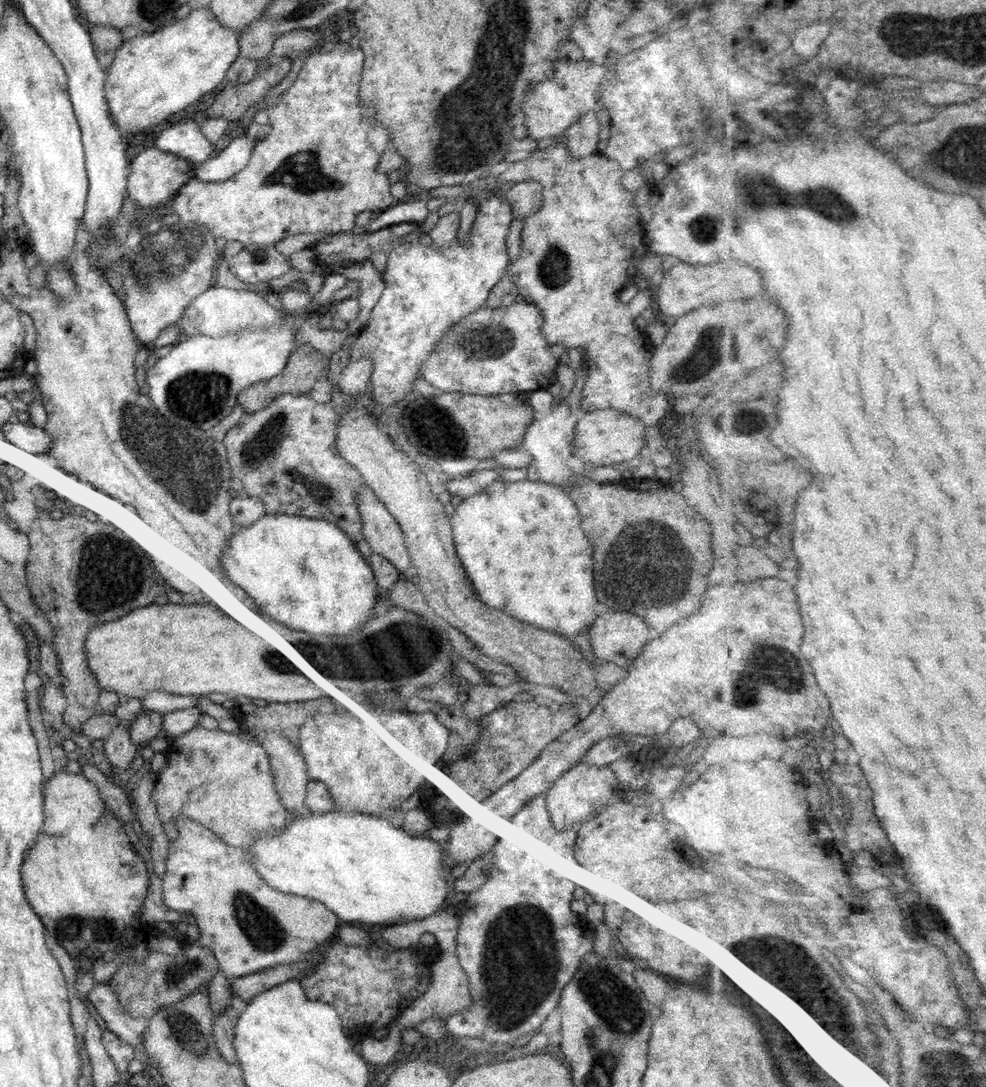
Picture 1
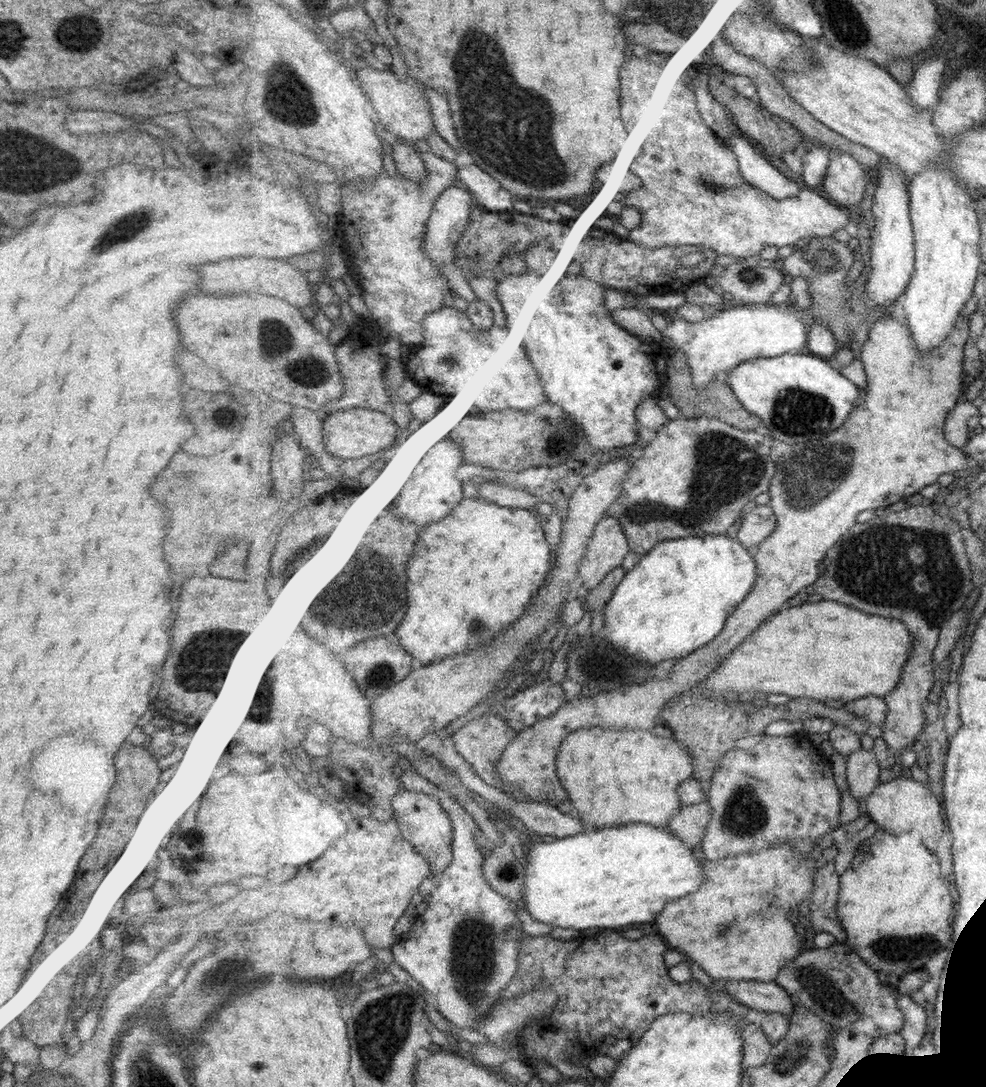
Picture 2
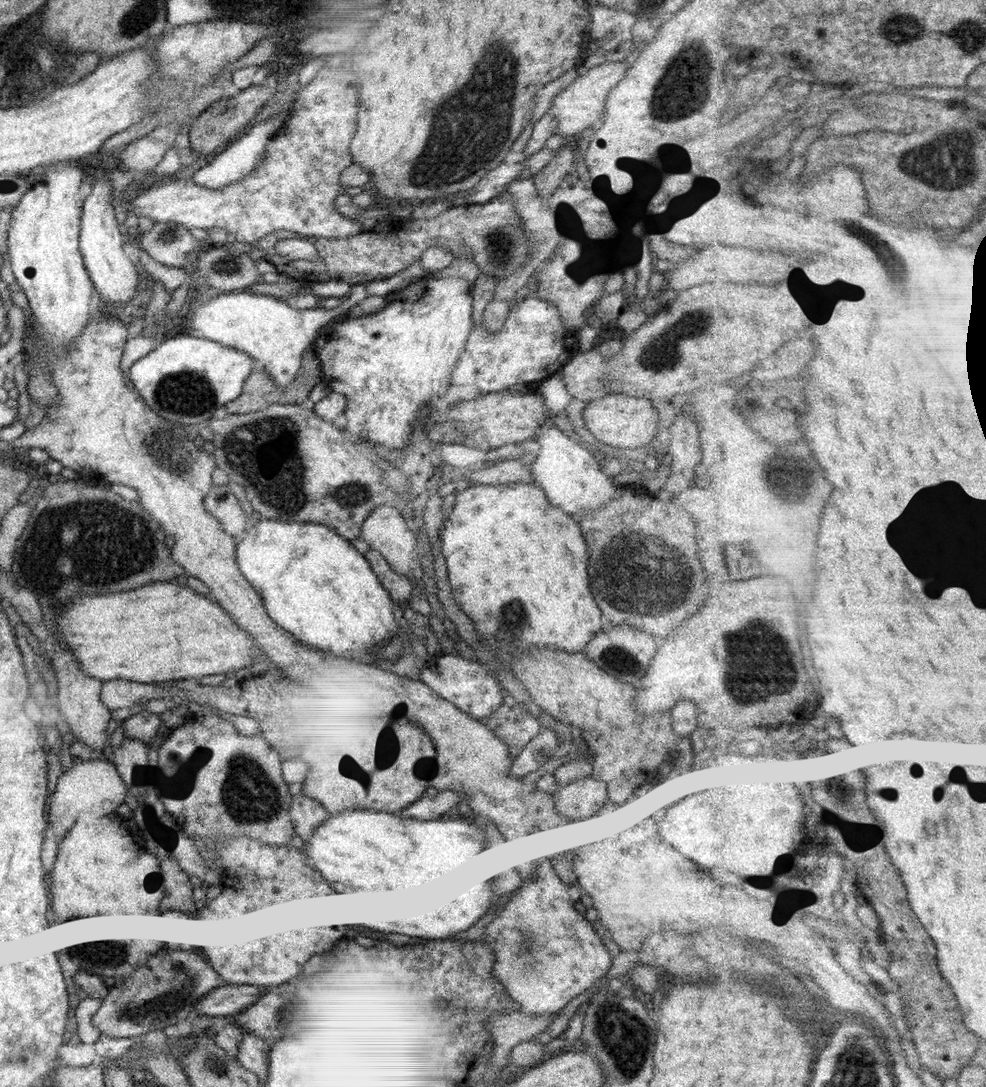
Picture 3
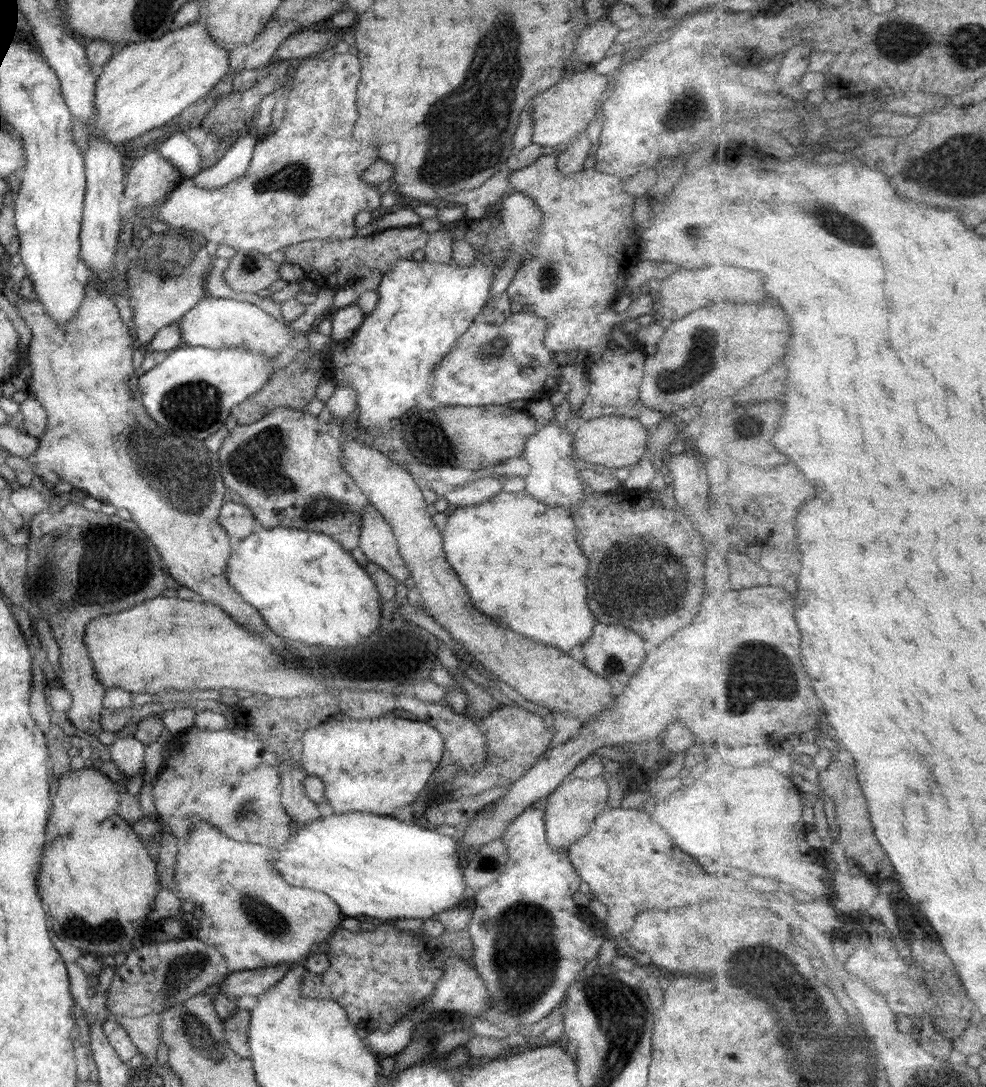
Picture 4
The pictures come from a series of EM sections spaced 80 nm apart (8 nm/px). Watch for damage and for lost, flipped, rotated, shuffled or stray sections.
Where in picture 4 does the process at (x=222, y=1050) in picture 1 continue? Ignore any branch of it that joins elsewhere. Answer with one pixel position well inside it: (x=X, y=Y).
(x=236, y=1029)

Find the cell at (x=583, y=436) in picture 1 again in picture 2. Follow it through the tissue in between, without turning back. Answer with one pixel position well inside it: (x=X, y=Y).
(x=353, y=433)

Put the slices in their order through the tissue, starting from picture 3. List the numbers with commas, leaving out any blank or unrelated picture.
3, 2, 4, 1

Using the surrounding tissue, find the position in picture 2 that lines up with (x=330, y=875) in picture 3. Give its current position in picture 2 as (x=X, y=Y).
(x=662, y=896)

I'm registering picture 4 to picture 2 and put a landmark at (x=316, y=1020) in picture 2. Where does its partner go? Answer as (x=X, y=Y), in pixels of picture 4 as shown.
(x=683, y=1010)

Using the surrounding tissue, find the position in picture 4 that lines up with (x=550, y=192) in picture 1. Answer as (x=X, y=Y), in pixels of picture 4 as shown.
(x=545, y=199)

